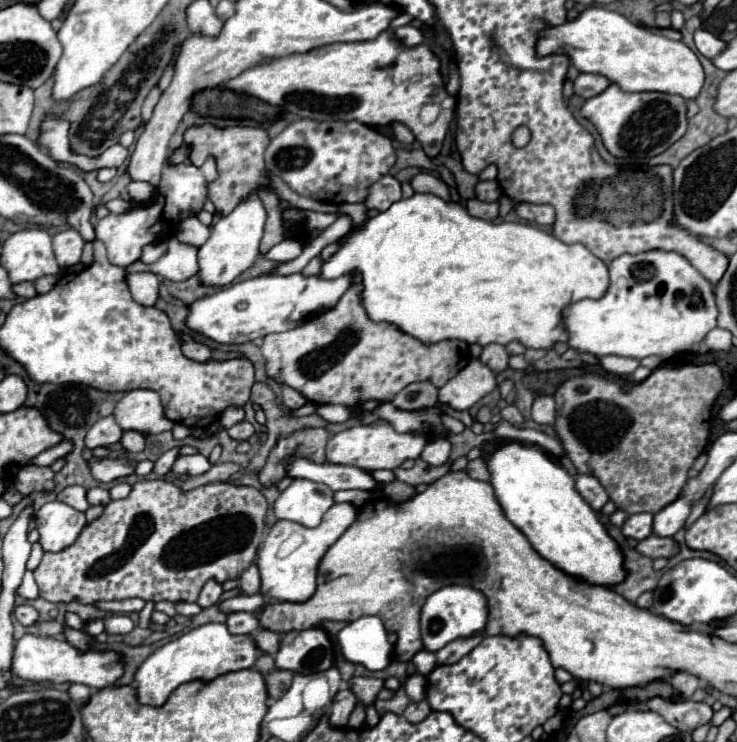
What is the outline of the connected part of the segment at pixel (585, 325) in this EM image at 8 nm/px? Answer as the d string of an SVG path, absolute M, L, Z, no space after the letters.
M644 251L638 255L620 255L608 265L610 287L600 299L582 299L562 309L562 323L568 333L566 345L578 353L590 353L594 357L618 355L644 359L658 355L670 359L682 351L688 351L694 343L700 343L710 329L716 327L718 309L714 303L714 287L704 279L686 257L670 251Z

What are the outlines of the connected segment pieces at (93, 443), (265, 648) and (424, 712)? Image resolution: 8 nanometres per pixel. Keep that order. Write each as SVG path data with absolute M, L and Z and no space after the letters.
M110 415L110 417L102 417L100 421L96 421L84 443L88 449L96 449L96 447L106 447L106 445L112 445L112 443L118 443L118 439L122 437L122 429L118 427L116 419Z
M260 629L254 635L254 643L262 653L274 655L278 651L278 647L280 647L280 635L274 633L274 631L268 631L268 629Z
M418 701L418 703L410 703L404 711L404 717L410 721L410 723L420 723L424 721L428 715L430 715L430 705L428 701Z

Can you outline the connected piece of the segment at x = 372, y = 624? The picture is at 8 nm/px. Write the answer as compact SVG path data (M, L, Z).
M360 617L348 623L336 637L336 643L346 661L362 665L368 671L382 671L394 659L394 647L386 639L384 623L374 617Z

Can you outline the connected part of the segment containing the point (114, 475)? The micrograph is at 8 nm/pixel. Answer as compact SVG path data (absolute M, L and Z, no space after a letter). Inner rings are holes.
M96 459L88 463L88 469L92 477L100 483L112 483L120 477L132 475L134 473L134 461L128 459Z

